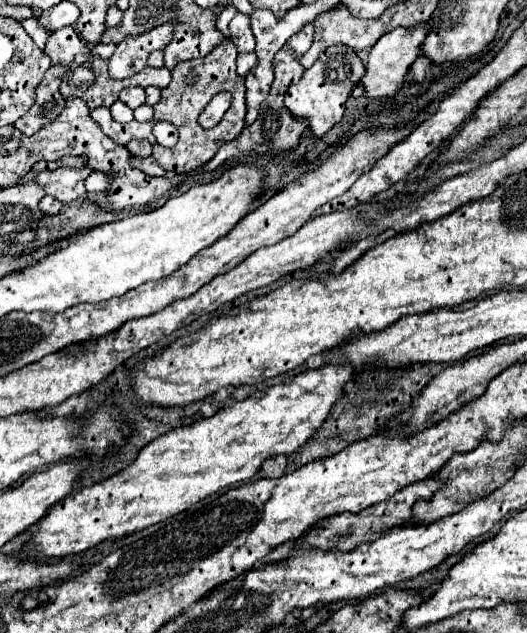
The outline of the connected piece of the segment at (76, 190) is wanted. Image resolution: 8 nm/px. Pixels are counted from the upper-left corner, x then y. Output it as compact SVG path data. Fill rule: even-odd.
M58 168L52 172L28 172L22 182L38 182L46 194L54 196L60 202L72 202L80 196L86 196L84 178L90 174L90 168Z

